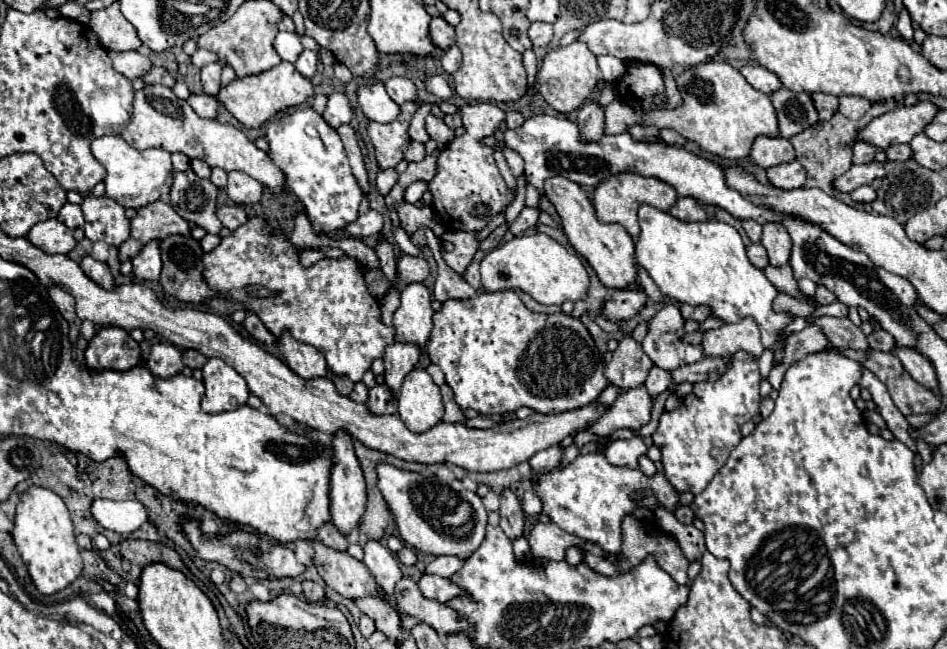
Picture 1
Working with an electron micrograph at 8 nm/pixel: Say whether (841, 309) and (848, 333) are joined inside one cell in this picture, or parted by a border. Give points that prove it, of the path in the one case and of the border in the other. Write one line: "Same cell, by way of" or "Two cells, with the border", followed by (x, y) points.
Two cells, with the border (811, 318), (816, 318), (822, 315), (839, 318), (847, 317)

